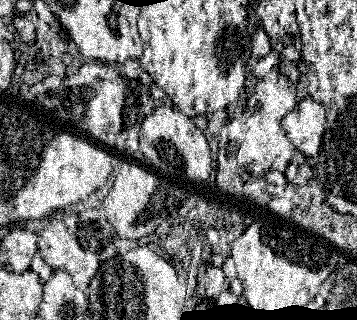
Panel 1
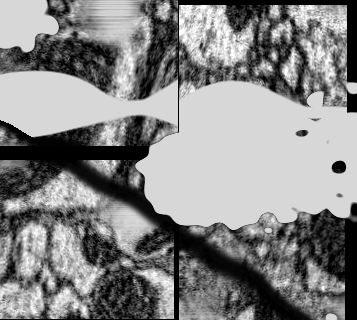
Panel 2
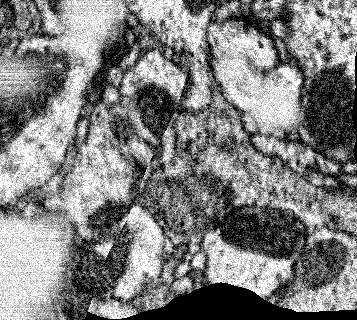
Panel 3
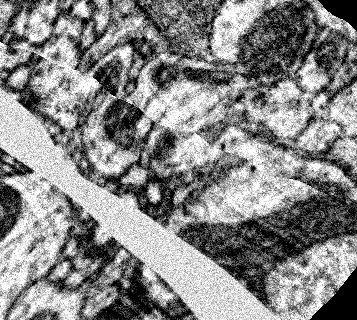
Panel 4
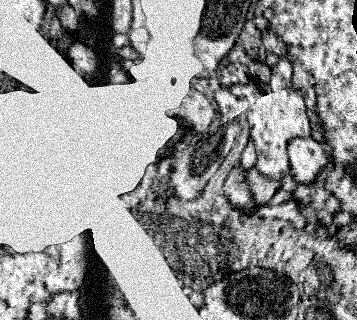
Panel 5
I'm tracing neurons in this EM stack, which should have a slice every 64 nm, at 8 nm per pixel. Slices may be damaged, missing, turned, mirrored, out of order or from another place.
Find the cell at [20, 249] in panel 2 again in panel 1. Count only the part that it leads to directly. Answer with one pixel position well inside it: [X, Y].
[20, 245]

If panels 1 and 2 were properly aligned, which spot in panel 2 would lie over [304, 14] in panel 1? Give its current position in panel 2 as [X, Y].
[300, 30]

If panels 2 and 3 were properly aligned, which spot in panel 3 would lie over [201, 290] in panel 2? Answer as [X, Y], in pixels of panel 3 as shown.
[173, 215]

